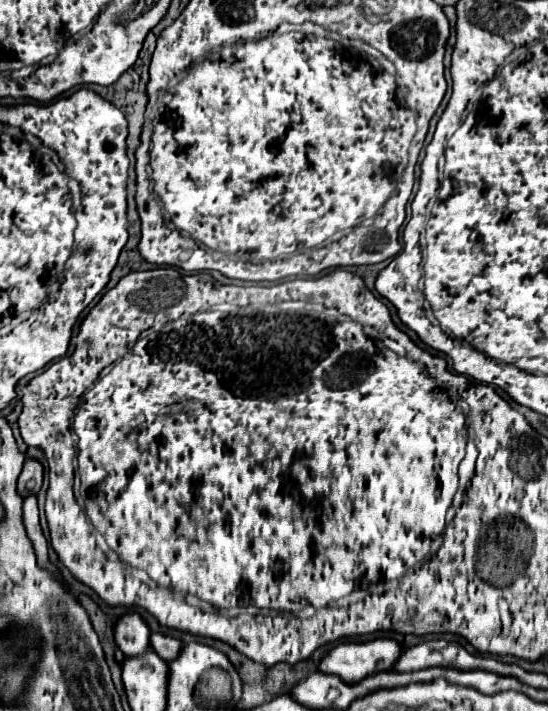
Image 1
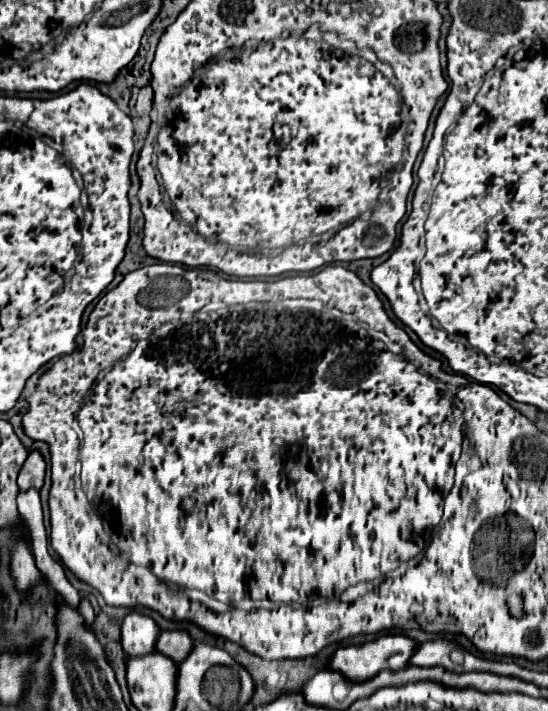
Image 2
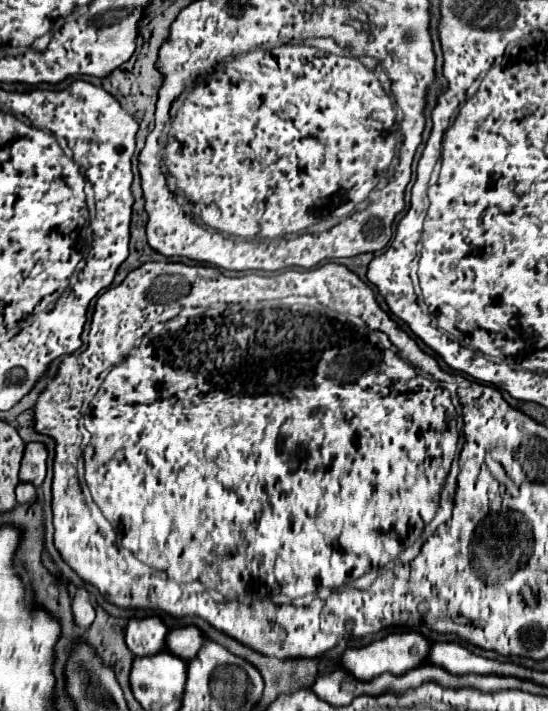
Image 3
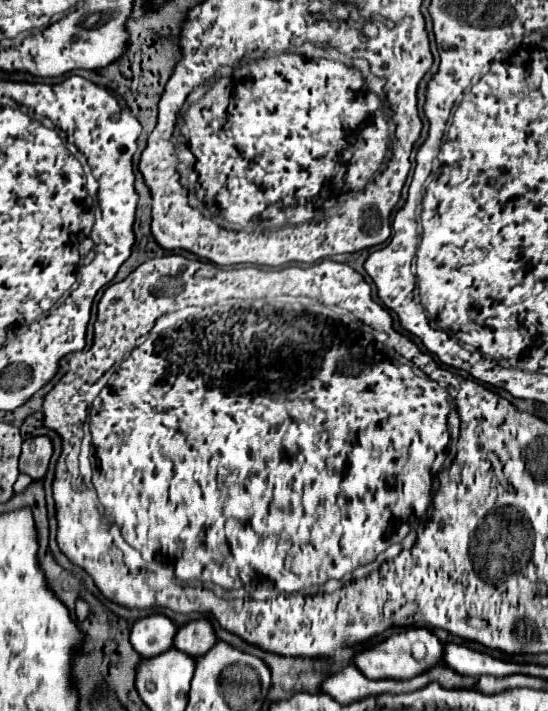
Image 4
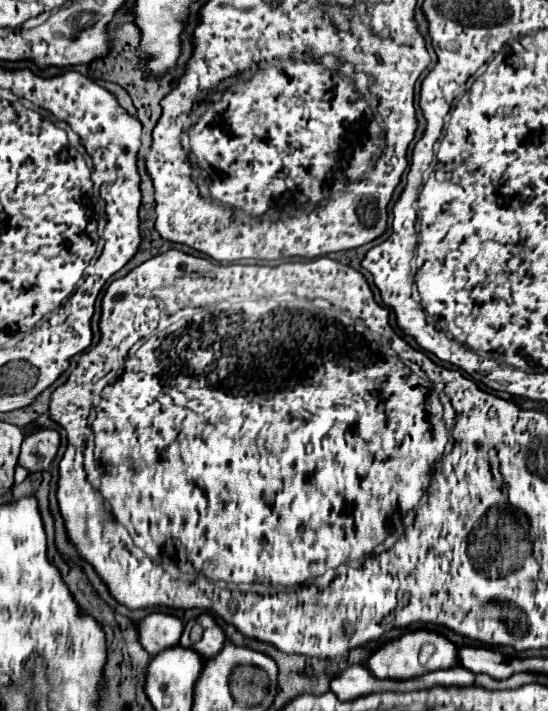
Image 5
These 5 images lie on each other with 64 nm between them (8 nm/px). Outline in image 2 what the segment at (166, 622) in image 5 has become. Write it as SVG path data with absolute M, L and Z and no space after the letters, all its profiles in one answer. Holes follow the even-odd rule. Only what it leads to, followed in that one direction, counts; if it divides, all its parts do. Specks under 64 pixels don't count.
M132 612L124 618L120 634L122 634L120 642L126 656L146 656L154 652L160 628L152 618Z

